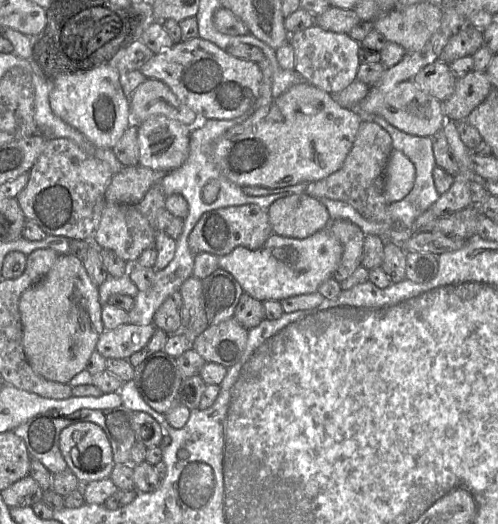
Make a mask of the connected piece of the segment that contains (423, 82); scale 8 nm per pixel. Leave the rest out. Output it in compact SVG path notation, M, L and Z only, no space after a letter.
M437 60L422 68L412 81L427 94L444 102L453 94L457 81L448 65Z

